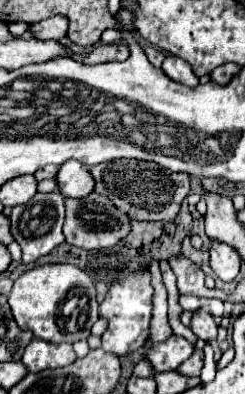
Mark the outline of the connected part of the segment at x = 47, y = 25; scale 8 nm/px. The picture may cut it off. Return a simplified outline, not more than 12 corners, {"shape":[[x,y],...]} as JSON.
{"shape":[[52,16],[28,28],[36,40],[62,40],[64,16]]}

